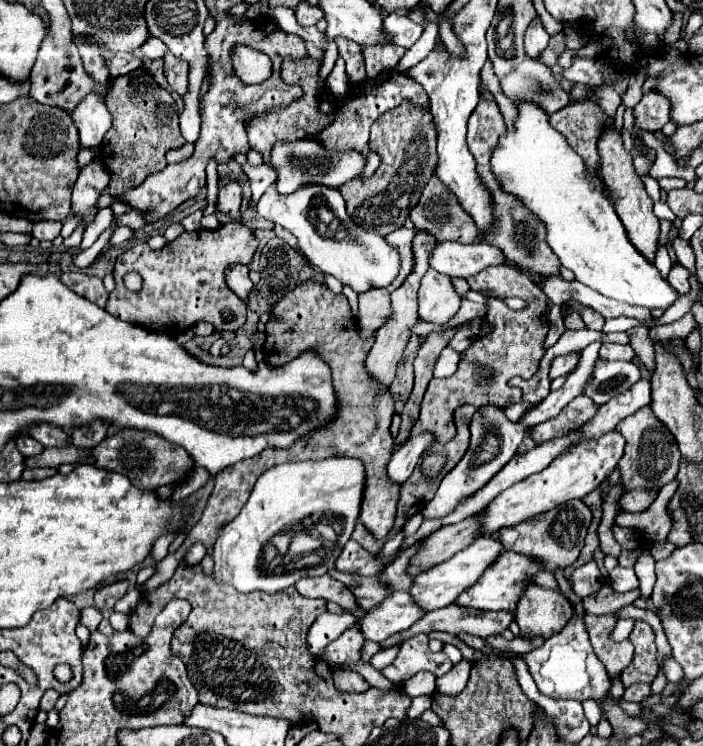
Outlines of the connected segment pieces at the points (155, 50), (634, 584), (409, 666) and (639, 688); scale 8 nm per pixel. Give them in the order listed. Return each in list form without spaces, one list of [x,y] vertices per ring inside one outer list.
[[[150,37],[141,47],[142,53],[150,60],[162,59],[168,51],[167,46],[156,37]]]
[[[616,566],[612,572],[608,572],[608,582],[616,592],[628,592],[638,588],[638,578],[632,568]]]
[[[420,634],[400,644],[400,652],[396,660],[382,670],[382,674],[396,686],[404,684],[408,678],[418,674],[420,670],[428,670],[436,676],[446,674],[452,668],[452,662],[444,652],[430,652],[428,636]]]
[[[634,684],[634,686],[626,688],[626,692],[624,692],[626,702],[642,702],[646,696],[650,696],[648,684]]]

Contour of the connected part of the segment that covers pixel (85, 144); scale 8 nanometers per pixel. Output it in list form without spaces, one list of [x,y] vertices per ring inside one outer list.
[[[88,98],[74,112],[74,124],[78,128],[80,148],[96,150],[100,146],[104,134],[110,130],[112,118],[110,118],[110,112],[106,110],[104,102],[98,102],[98,98]]]

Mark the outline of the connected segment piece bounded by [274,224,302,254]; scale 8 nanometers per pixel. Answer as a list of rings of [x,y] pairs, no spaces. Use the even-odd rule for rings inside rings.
[[[275,224],[274,232],[276,232],[276,236],[278,236],[278,238],[282,238],[284,242],[288,242],[288,246],[290,246],[290,248],[294,248],[298,254],[302,254],[302,252],[300,252],[300,248],[298,248],[296,238],[294,238],[294,236],[292,236],[292,234],[290,234],[286,228],[282,228],[282,226]]]

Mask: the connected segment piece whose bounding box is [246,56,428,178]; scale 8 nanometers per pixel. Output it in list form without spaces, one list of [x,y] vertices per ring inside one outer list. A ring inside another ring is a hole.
[[[310,56],[300,58],[300,60],[294,60],[294,58],[284,58],[282,60],[282,72],[280,72],[282,80],[292,82],[292,84],[302,84],[304,94],[302,94],[300,100],[292,102],[290,106],[274,108],[266,114],[260,114],[256,120],[250,118],[246,122],[246,132],[248,132],[250,146],[254,150],[262,152],[264,158],[270,158],[272,144],[280,142],[280,140],[288,142],[288,140],[298,140],[298,138],[314,138],[330,150],[338,150],[338,146],[354,146],[356,150],[362,150],[362,154],[366,154],[366,158],[368,158],[368,164],[366,164],[366,170],[364,170],[362,178],[372,176],[376,172],[376,168],[380,166],[380,156],[370,150],[368,132],[370,132],[372,122],[378,118],[378,106],[398,106],[404,100],[408,100],[408,102],[412,102],[420,108],[426,108],[428,106],[426,92],[422,92],[422,88],[416,86],[416,82],[410,82],[410,78],[402,78],[402,76],[392,76],[390,80],[386,80],[384,84],[374,86],[372,90],[366,90],[362,84],[350,84],[346,100],[334,100],[334,110],[330,114],[324,114],[320,110],[320,104],[322,104],[320,94],[326,96],[326,92],[320,92],[320,86],[318,86],[320,66],[322,66],[322,60],[316,60],[316,58],[310,58]],[[304,74],[310,74],[308,84],[306,84]]]

